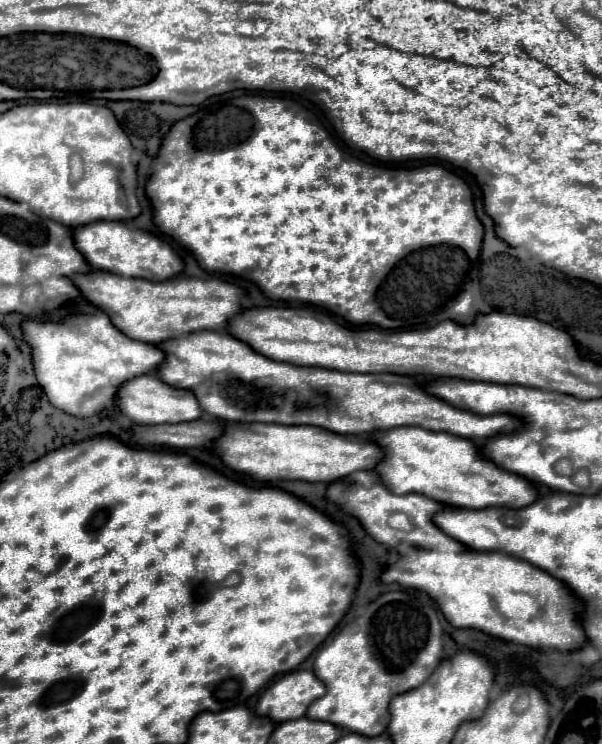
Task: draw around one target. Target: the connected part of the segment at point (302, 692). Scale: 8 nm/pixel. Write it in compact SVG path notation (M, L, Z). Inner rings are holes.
M291 671L275 679L261 695L255 713L267 715L275 723L299 719L307 713L309 705L325 695L325 685L317 681L313 671Z

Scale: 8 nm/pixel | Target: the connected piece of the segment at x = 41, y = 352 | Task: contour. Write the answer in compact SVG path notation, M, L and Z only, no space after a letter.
M105 313L75 315L65 321L27 321L23 323L23 333L33 349L33 365L39 385L47 393L51 405L73 417L91 417L101 413L105 405L115 403L113 397L117 397L117 385L121 385L121 381L129 381L129 377L139 377L141 373L157 373L157 365L161 365L161 349L125 337L125 333L121 333Z

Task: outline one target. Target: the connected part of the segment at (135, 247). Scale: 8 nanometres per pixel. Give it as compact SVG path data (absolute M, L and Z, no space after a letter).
M97 221L73 231L75 247L85 255L93 269L121 273L123 277L149 277L149 281L165 281L165 277L179 277L185 273L183 259L169 243L151 233L127 227L121 221Z

